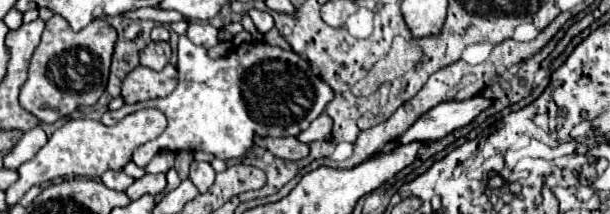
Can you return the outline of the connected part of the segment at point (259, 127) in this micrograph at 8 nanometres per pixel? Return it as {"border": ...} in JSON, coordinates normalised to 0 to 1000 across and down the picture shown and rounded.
{"border":[[[307,168],[293,178],[293,402],[270,458],[225,477],[225,486],[205,486],[202,505],[189,519],[177,514],[167,542],[166,565],[174,589],[182,589],[200,561],[205,542],[231,514],[231,505],[257,505],[274,542],[274,598],[264,636],[257,636],[251,664],[238,664],[225,692],[218,720],[218,757],[228,785],[238,785],[238,766],[261,710],[261,701],[333,701],[349,720],[352,738],[375,748],[375,738],[395,738],[418,682],[418,636],[487,636],[497,617],[546,467],[546,421],[510,336],[510,308],[500,271],[484,252],[480,234],[461,234],[454,215],[441,215],[434,196],[411,196],[402,215],[382,224],[366,271],[343,271],[339,234],[330,215],[320,215]]]}

